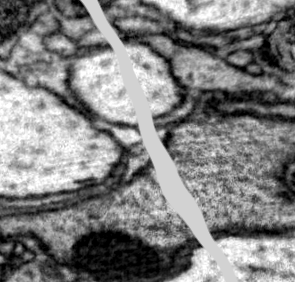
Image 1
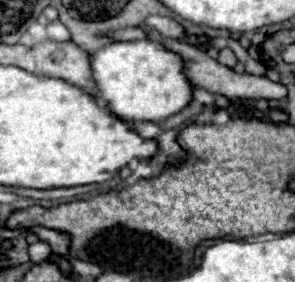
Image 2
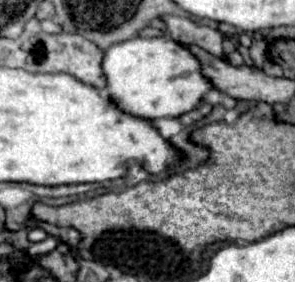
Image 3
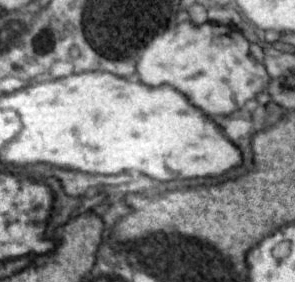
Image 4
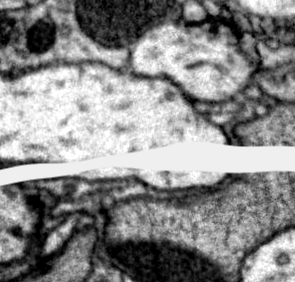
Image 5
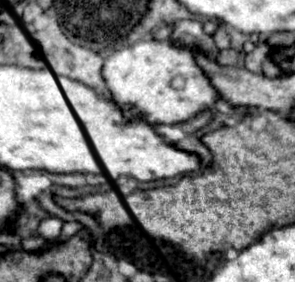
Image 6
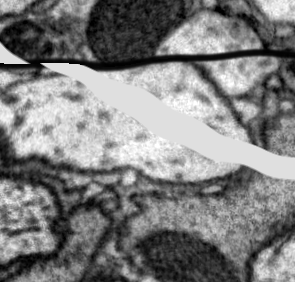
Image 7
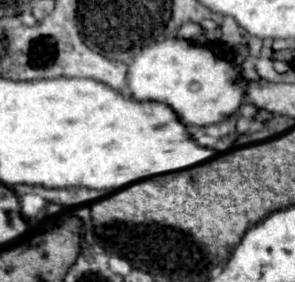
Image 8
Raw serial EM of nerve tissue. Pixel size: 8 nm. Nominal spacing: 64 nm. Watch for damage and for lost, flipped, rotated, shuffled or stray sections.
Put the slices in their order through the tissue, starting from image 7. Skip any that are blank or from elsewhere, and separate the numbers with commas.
7, 4, 5, 8, 6, 3, 2, 1

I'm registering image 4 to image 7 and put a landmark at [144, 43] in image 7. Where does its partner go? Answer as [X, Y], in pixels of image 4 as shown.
[138, 43]

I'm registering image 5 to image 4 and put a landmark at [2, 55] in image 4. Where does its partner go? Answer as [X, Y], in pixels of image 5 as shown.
[1, 47]

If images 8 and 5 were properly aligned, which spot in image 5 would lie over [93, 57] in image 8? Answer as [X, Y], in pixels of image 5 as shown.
[88, 40]

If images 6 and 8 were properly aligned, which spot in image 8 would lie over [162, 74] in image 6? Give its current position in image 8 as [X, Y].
[178, 77]

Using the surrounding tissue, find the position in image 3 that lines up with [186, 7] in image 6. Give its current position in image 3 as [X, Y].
[191, 4]

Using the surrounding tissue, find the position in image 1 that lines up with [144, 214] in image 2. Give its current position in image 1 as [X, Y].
[136, 219]

